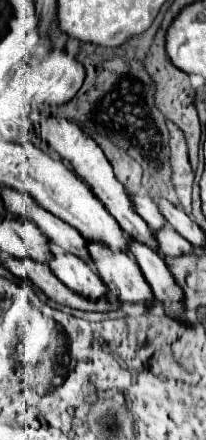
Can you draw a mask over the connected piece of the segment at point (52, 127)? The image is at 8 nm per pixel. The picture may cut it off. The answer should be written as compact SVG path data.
M55 117L45 119L45 121L39 125L37 131L39 131L39 135L49 143L49 147L51 147L59 157L67 159L67 161L75 167L75 171L77 171L77 173L79 173L79 175L91 185L93 193L101 199L101 203L105 205L105 209L109 209L109 213L117 219L117 223L121 225L121 229L127 233L129 239L133 239L133 241L141 241L143 245L149 245L149 249L153 249L157 255L165 257L165 255L161 253L161 249L157 249L157 237L155 237L155 231L149 229L149 225L147 225L147 223L135 213L133 203L131 203L131 197L127 195L127 191L123 189L123 185L115 179L109 161L105 159L103 151L99 149L99 145L97 145L91 137L87 137L77 125L69 123L67 119L55 119Z

